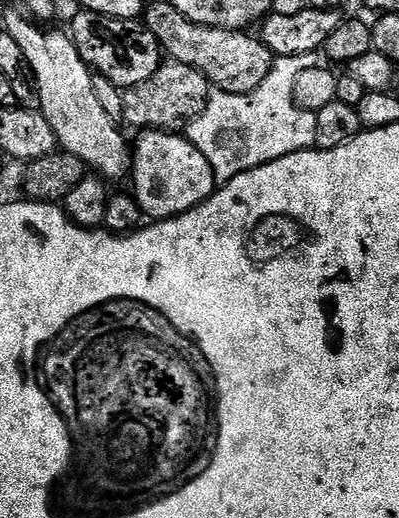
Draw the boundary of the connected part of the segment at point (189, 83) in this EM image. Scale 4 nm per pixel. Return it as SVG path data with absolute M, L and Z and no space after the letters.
M166 60L151 78L144 80L144 84L134 86L123 93L123 119L127 127L135 126L135 131L138 132L144 130L174 132L183 124L188 124L193 118L200 116L200 112L204 112L211 93L210 81L196 68Z

